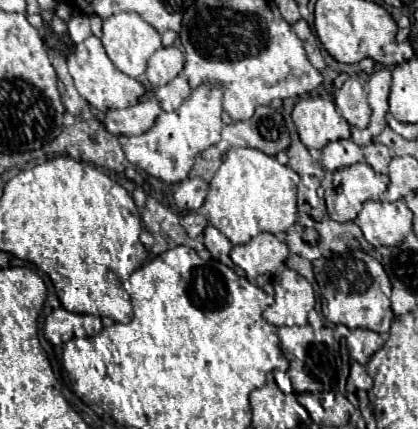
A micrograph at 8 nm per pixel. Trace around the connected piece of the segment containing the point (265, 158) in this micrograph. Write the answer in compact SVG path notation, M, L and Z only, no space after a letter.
M232 147L210 181L210 191L204 201L204 213L209 224L222 231L232 243L248 243L252 237L256 237L262 231L280 233L292 227L297 219L298 183L300 183L300 175L288 165L278 163L276 157L258 153L258 149L250 149L250 147Z

